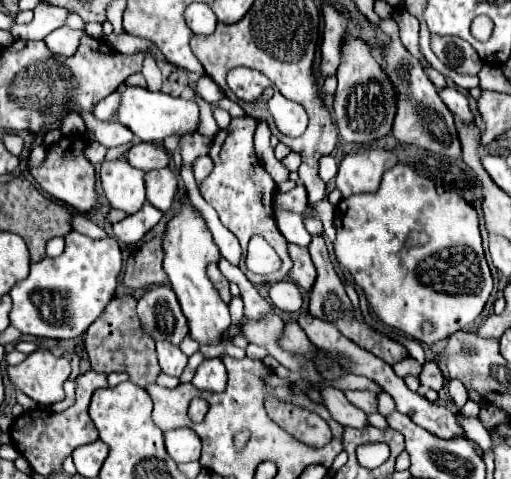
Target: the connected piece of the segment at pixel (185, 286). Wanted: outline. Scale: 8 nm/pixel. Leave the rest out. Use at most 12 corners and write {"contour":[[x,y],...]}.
{"contour":[[190,202],[168,222],[164,270],[190,338],[216,346],[232,324],[206,276],[220,252]]}

